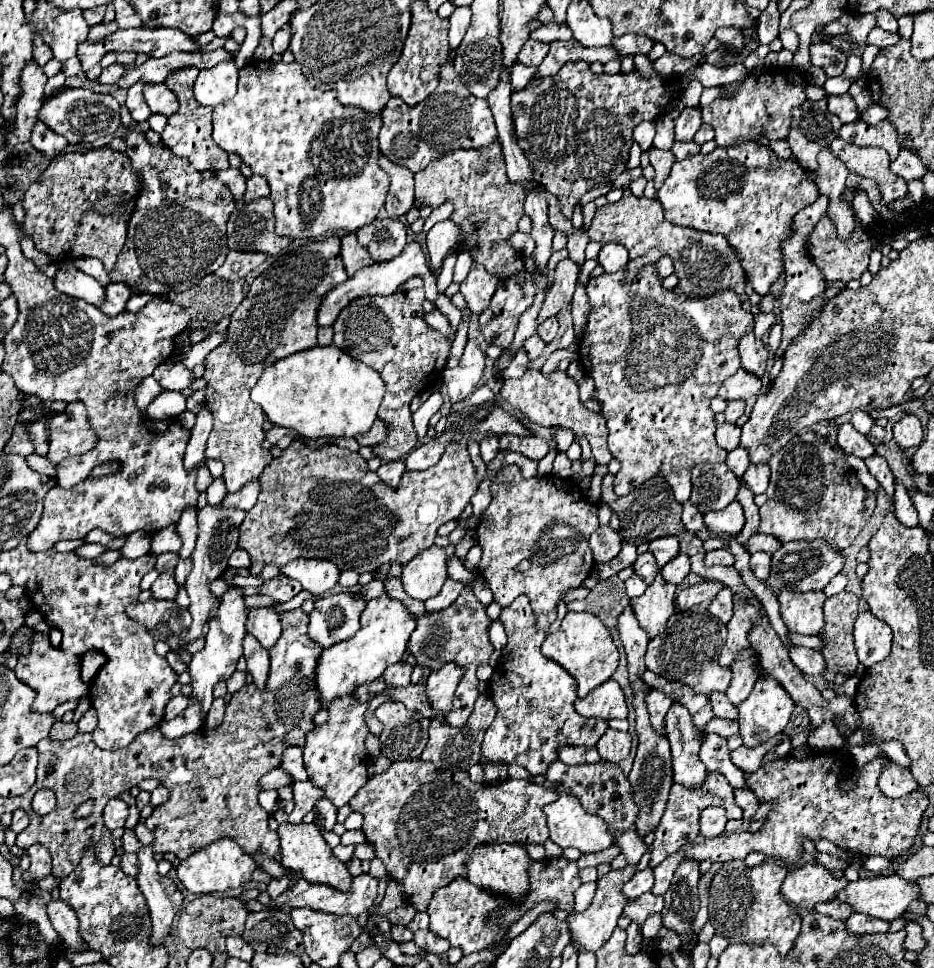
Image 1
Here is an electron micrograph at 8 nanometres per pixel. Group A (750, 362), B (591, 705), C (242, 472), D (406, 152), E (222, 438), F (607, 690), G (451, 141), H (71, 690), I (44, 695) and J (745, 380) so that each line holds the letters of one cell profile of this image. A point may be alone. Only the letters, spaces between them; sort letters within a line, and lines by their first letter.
A
B F
C E
D G
H I
J

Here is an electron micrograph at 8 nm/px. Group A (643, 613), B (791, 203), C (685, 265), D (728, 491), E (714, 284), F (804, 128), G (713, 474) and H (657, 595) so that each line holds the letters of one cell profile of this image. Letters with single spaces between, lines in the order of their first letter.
A H
B
C E
D G
F

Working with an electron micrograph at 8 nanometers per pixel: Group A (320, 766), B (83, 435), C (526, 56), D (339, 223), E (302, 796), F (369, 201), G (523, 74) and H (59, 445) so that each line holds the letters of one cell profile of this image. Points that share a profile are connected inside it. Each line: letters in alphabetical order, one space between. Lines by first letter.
A
B H
C
D F
E
G

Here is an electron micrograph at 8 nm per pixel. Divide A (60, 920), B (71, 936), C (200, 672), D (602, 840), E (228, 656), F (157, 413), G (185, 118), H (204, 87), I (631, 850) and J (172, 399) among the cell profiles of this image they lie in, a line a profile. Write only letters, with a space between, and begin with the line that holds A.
A B
C E
D
F J
G
H
I

